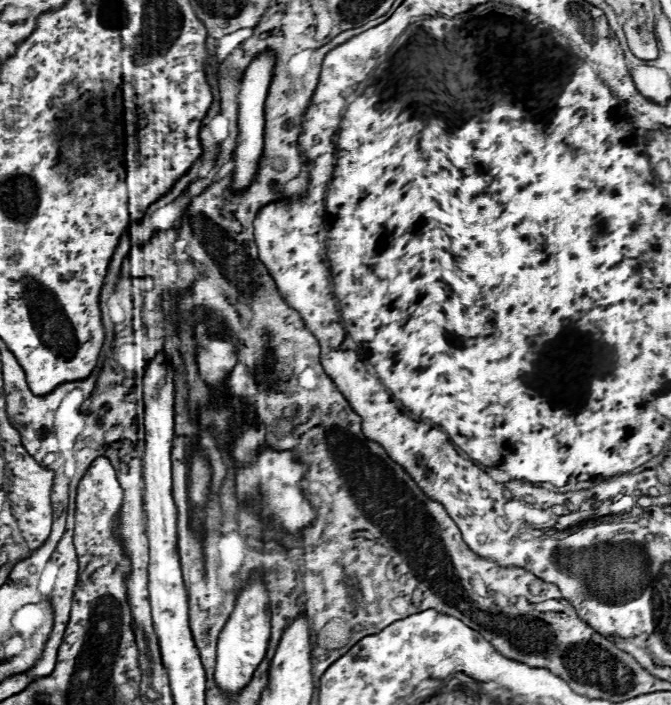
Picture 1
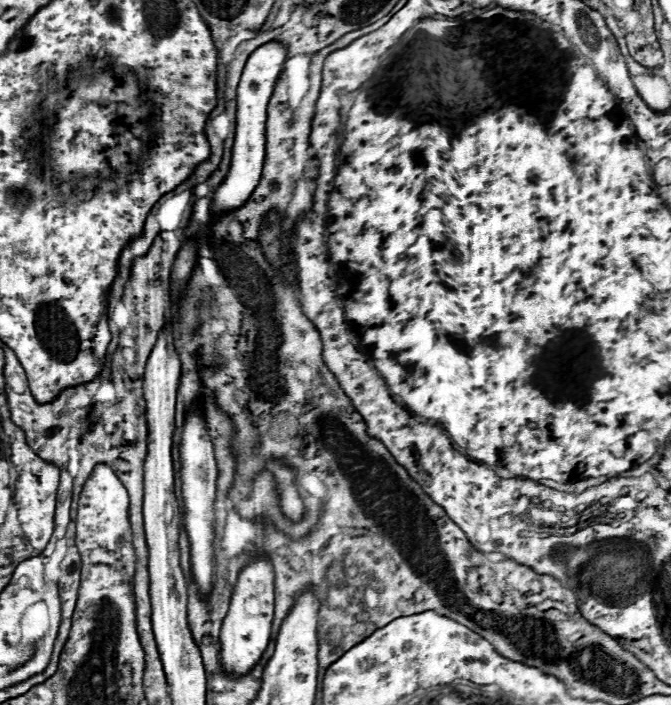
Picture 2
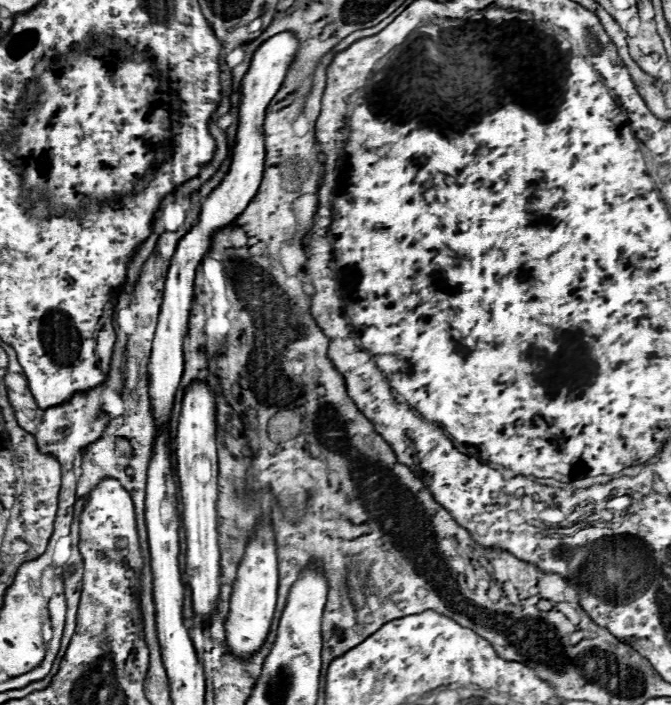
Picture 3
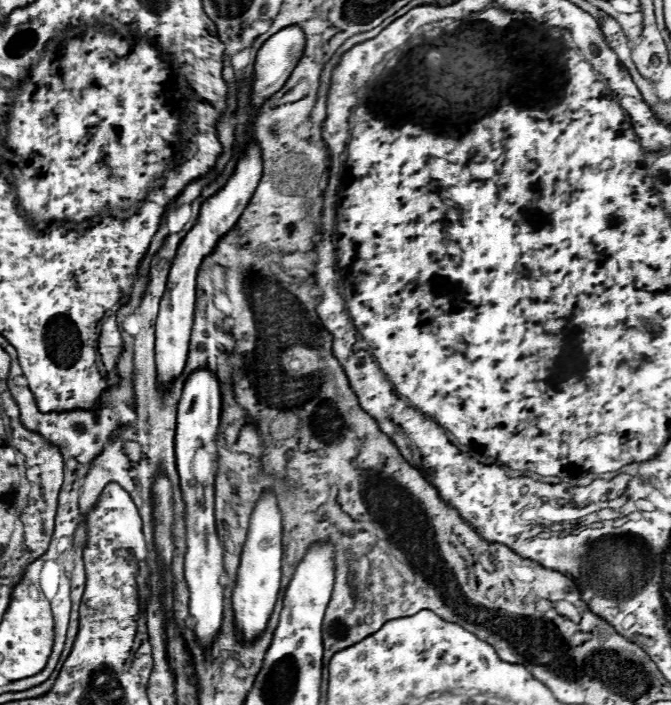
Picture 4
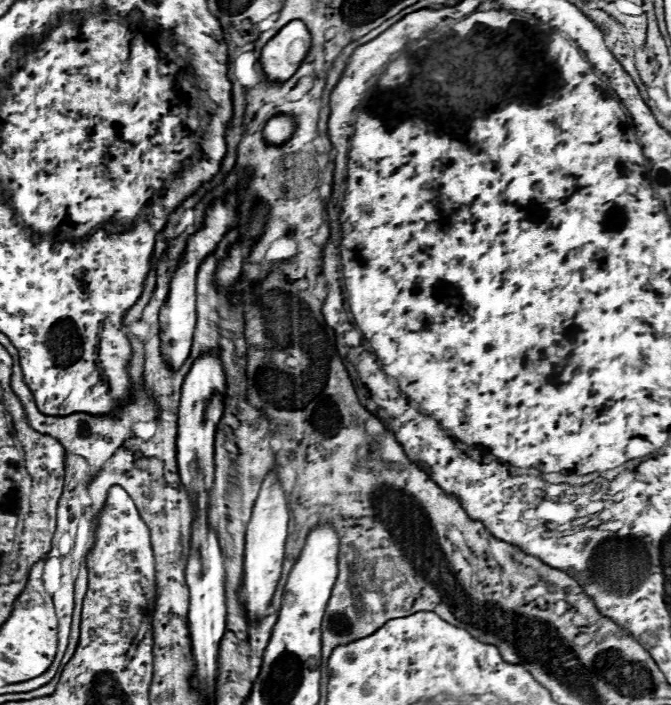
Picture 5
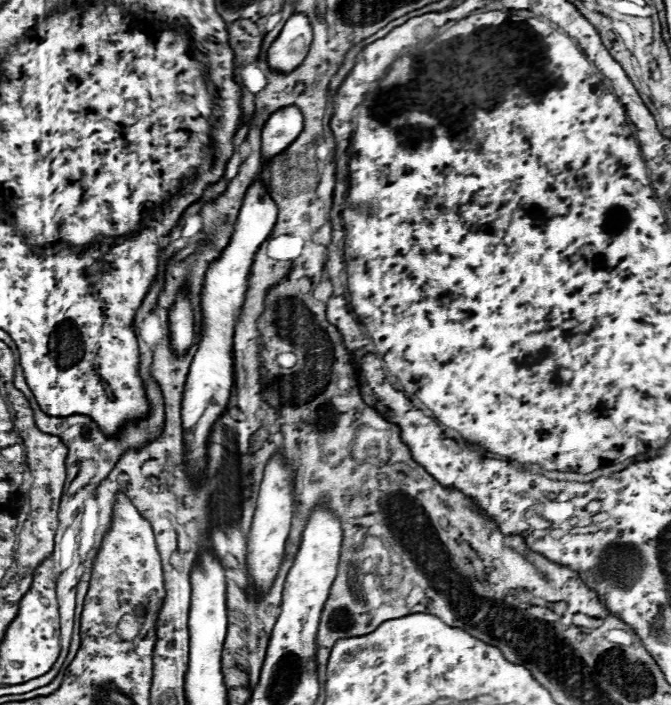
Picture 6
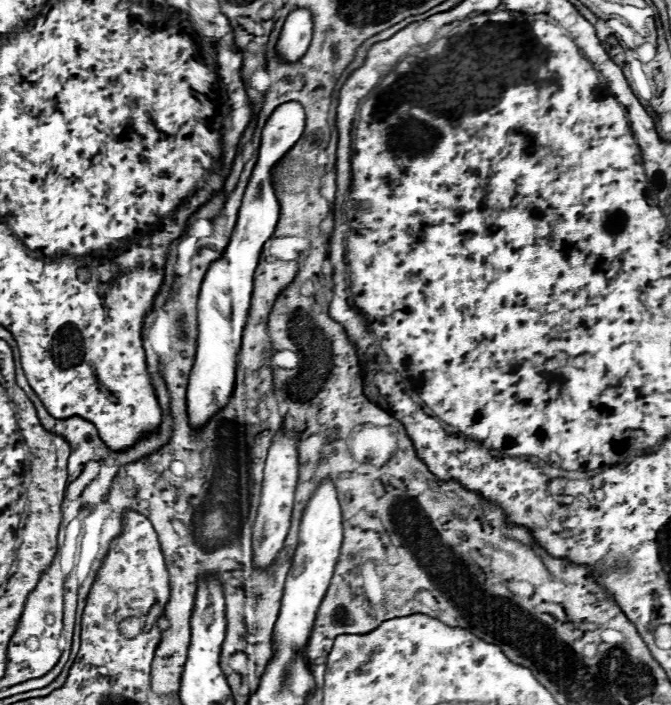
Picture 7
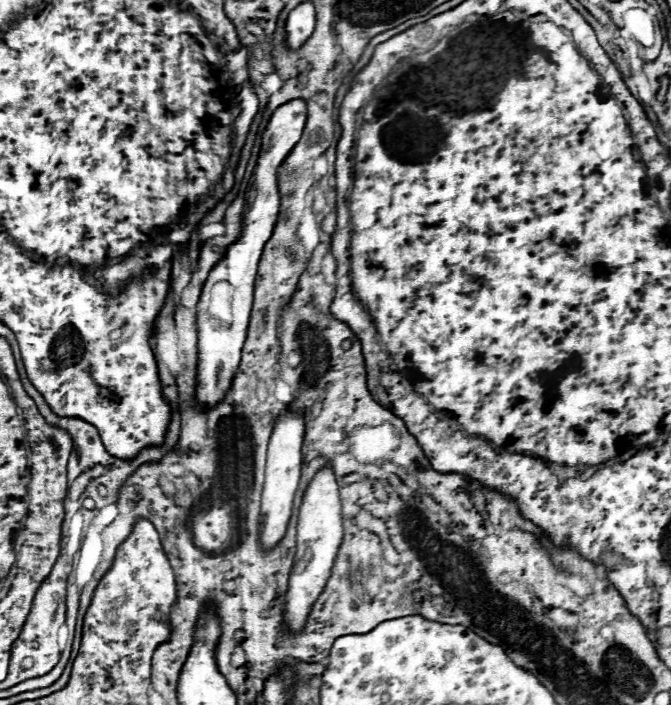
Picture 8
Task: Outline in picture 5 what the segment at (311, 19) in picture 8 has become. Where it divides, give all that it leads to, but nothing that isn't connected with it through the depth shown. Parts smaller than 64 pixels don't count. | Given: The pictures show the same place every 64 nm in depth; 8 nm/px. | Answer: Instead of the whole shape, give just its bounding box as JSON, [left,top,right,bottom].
[260,20,310,82]

